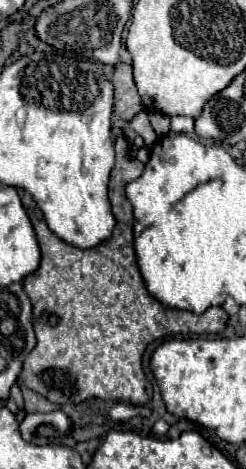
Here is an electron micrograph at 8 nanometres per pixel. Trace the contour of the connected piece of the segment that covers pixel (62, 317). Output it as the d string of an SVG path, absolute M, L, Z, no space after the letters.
M116 137L114 149L116 149L116 163L110 173L108 197L110 197L116 225L114 225L110 241L106 241L106 245L98 247L100 255L104 255L100 267L98 269L92 267L90 273L88 273L88 253L94 253L94 249L92 251L78 249L78 247L62 241L60 237L56 237L44 223L44 217L42 217L40 209L36 207L34 199L30 197L30 193L18 189L22 205L32 221L32 227L34 227L34 233L36 233L36 239L38 239L38 245L42 251L40 267L24 279L24 291L32 301L32 323L34 323L38 343L26 357L20 379L22 379L24 387L44 395L48 401L52 401L56 405L80 403L90 397L144 405L150 401L148 391L146 391L148 381L142 371L142 353L148 347L148 343L162 339L162 337L170 337L170 335L218 333L226 327L226 321L228 321L228 315L222 307L208 307L202 315L190 315L190 313L166 309L160 301L156 301L148 293L148 289L140 277L138 265L136 265L134 235L132 235L134 217L132 217L132 207L124 195L124 187L128 185L128 181L134 181L136 177L140 177L144 165L134 155L130 155L130 143L124 137Z

